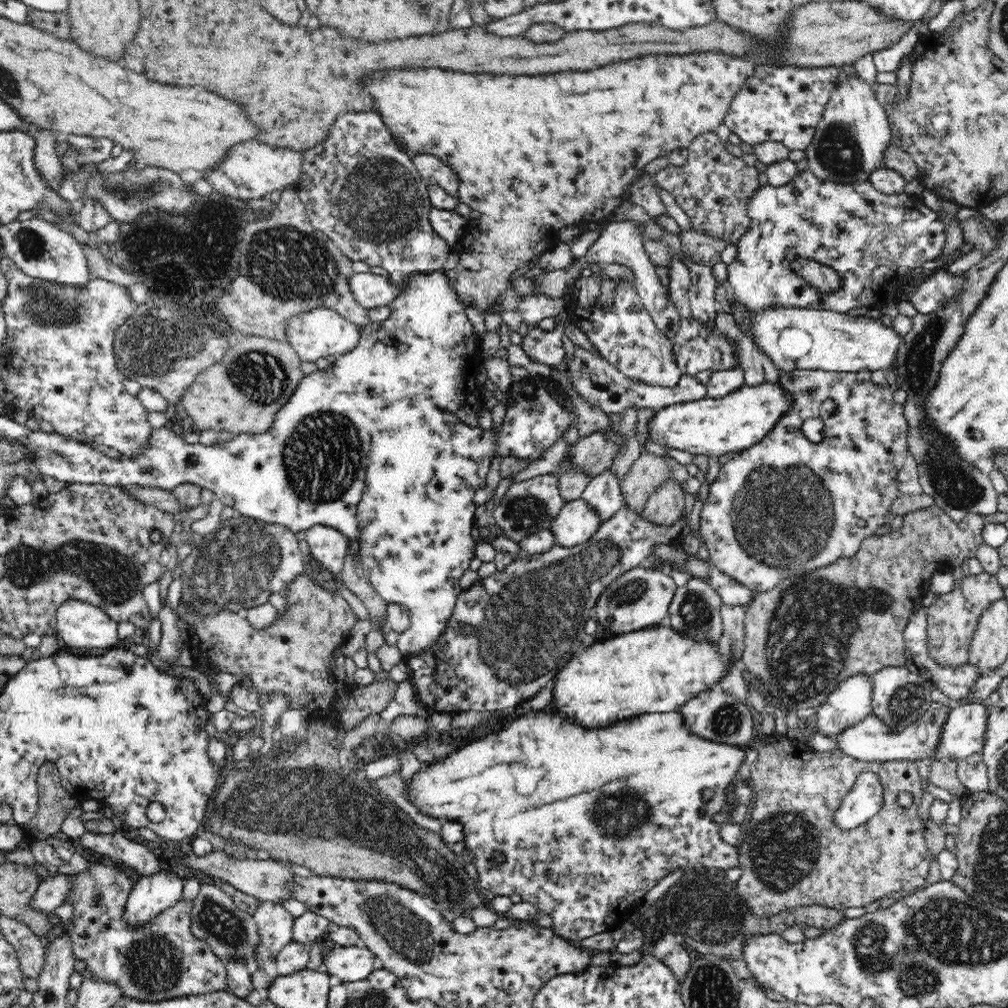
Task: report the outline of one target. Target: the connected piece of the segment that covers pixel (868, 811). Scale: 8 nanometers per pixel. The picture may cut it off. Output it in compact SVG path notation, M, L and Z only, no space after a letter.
M865 772L855 780L849 795L842 800L841 808L834 812L834 822L840 829L857 828L876 815L882 804L882 787L878 777L872 772Z

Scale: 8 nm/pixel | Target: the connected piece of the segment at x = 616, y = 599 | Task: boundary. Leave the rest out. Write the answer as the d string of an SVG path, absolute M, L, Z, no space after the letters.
M644 565L631 568L602 591L595 605L594 618L598 624L614 632L614 636L663 624L667 622L676 588L673 578L660 569L650 569Z

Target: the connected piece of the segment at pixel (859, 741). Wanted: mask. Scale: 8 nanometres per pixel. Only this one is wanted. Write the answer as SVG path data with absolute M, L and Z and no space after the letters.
M952 702L951 705L940 709L930 707L920 720L897 733L891 733L874 713L870 713L862 722L850 726L850 728L844 728L842 732L832 734L830 737L836 741L836 749L840 749L840 752L864 762L884 762L894 759L916 761L920 758L928 758L932 756L934 748L938 746L938 734L942 728L942 722L948 716L948 710L957 705L957 702Z

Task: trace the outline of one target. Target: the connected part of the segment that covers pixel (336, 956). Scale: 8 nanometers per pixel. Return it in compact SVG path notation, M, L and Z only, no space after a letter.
M334 945L322 955L322 960L326 966L326 973L337 976L342 983L364 980L377 967L375 955L366 947Z

